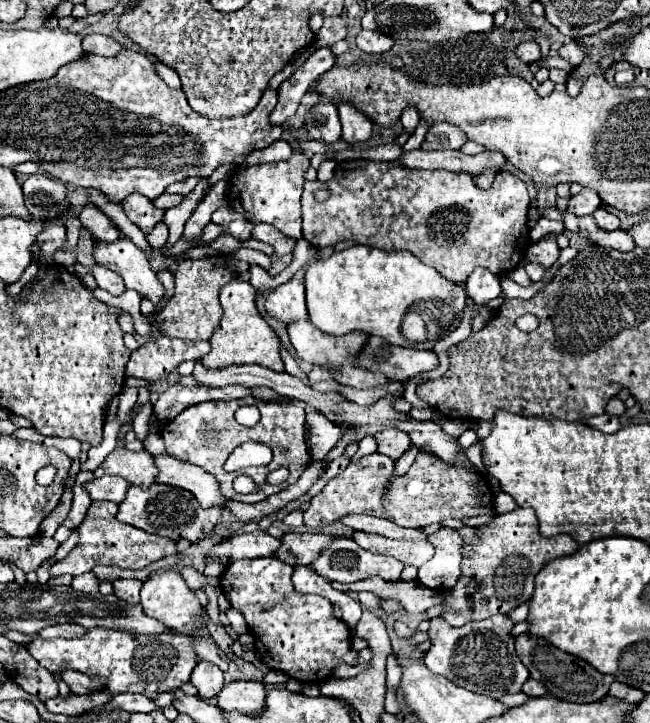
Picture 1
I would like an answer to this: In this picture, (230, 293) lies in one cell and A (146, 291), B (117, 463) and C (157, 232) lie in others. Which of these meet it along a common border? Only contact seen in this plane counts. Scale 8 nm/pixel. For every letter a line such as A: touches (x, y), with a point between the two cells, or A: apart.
A: apart
B: apart
C: apart

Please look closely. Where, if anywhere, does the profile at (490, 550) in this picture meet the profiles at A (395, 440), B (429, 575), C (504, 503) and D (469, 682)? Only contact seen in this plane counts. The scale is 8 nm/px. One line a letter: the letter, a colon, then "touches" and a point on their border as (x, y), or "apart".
A: apart
B: touches (460, 569)
C: touches (505, 512)
D: touches (471, 620)

